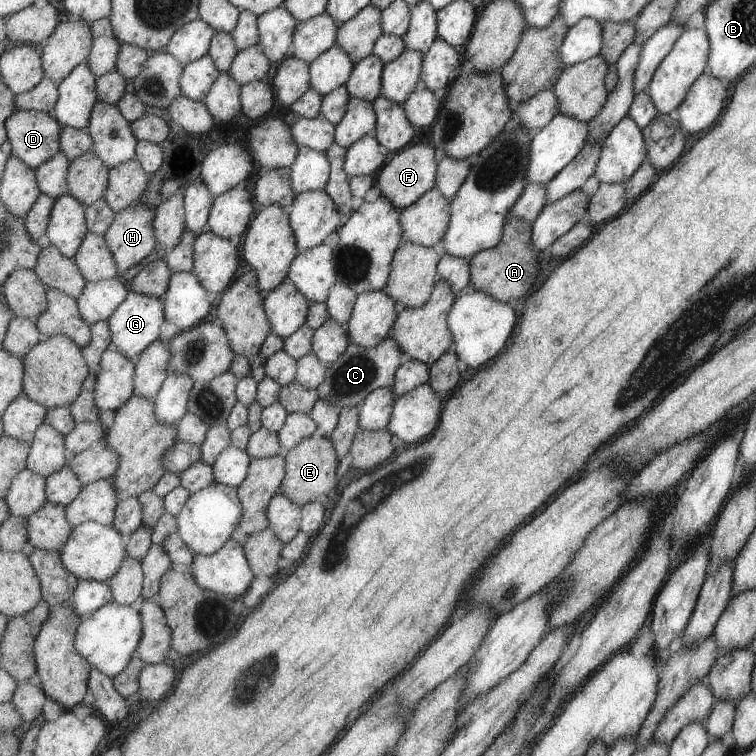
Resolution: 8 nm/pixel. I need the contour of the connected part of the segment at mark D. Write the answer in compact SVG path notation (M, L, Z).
M18 110L17 114L13 114L6 122L6 129L9 131L9 153L34 169L43 166L62 152L60 140L63 127L50 113Z

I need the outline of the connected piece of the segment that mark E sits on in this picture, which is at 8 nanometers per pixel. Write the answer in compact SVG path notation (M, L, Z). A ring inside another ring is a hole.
M316 435L306 438L290 451L286 452L286 475L281 485L281 494L289 500L297 503L297 506L304 507L309 503L319 500L319 496L325 498L331 490L336 489L341 477L337 476L339 456L335 444L331 438Z

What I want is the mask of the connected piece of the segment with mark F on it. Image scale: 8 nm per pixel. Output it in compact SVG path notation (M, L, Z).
M430 142L413 144L396 153L393 160L387 162L377 176L377 187L382 196L389 198L402 211L433 190L437 184L437 168L440 165L435 162L435 151L435 145Z

